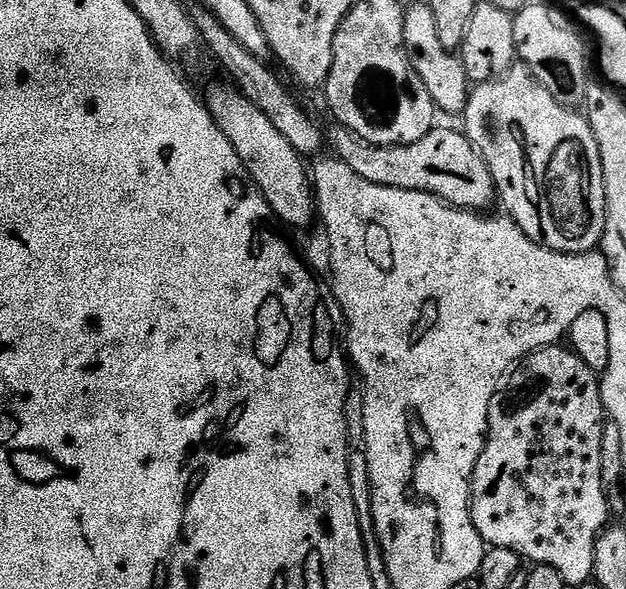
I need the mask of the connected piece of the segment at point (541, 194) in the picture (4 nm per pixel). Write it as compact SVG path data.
M516 64L512 69L505 70L503 74L497 74L488 82L473 85L468 96L468 104L462 111L463 133L468 135L486 160L486 164L494 176L499 201L501 203L504 201L505 208L509 210L505 211L510 215L512 221L518 224L518 228L522 228L522 232L530 240L551 250L561 250L564 254L586 254L595 251L601 245L606 228L606 180L602 176L602 156L598 148L598 140L594 136L592 125L588 123L587 117L581 111L579 114L576 110L579 109L561 102L556 95L547 90L527 66Z

